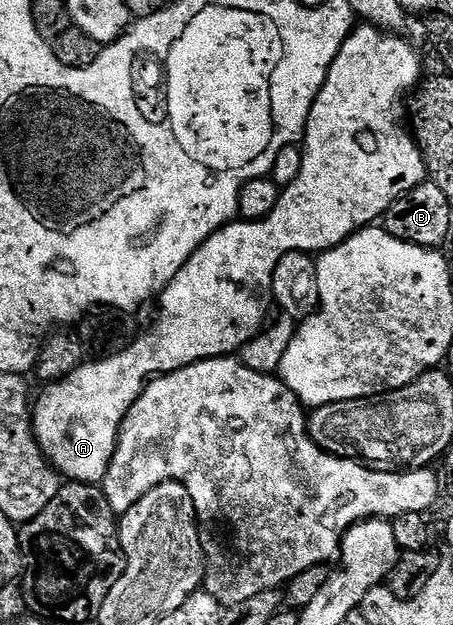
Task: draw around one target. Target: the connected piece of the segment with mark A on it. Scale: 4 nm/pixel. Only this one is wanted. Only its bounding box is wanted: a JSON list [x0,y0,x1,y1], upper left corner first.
[32,24,427,483]

